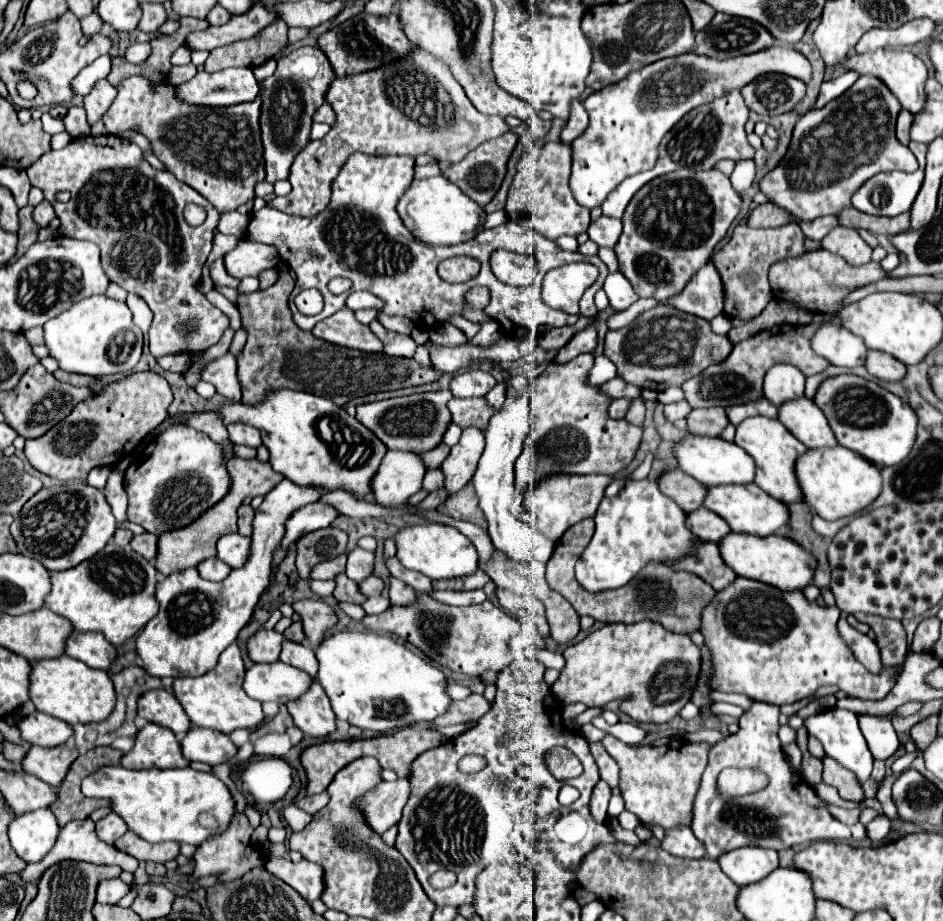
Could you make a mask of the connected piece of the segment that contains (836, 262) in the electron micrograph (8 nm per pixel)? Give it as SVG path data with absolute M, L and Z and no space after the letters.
M815 250L807 252L799 258L787 258L771 266L769 270L769 282L773 288L773 296L777 300L795 302L797 306L817 312L817 314L831 314L839 312L843 308L843 300L847 294L851 294L855 288L867 286L871 282L877 282L881 278L889 278L889 274L879 264L867 264L867 266L847 266L845 260L829 250Z

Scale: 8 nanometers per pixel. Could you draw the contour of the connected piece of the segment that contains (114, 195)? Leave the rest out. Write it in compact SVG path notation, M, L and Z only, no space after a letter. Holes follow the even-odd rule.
M111 134L75 138L63 150L47 152L39 158L39 162L27 168L27 176L31 184L41 188L45 198L53 204L57 218L61 220L59 232L77 240L95 242L101 250L101 264L109 280L117 282L127 292L141 296L149 304L155 314L149 330L149 346L155 358L181 352L199 354L221 340L223 332L229 328L229 318L219 308L215 308L199 290L201 270L213 248L213 230L219 224L219 212L197 190L179 182L167 170L155 170L149 162L145 162L143 152L137 144ZM63 190L71 192L71 200L67 204L57 200L57 194ZM189 202L205 208L207 218L201 226L189 226L185 222L183 208ZM189 318L203 318L203 328L197 328L193 334L183 338L175 332L175 324L185 322Z

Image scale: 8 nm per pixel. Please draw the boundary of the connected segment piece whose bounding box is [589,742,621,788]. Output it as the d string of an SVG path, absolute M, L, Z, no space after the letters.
M595 742L595 744L589 744L591 748L591 754L599 766L599 774L601 774L601 780L605 780L611 788L615 788L619 784L619 764L607 754L607 750L603 748L601 742Z

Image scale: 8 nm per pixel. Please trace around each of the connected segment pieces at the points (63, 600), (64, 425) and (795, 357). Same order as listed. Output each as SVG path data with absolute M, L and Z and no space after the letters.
M113 540L95 556L79 564L77 568L69 568L63 572L51 574L51 592L45 600L45 606L53 610L59 616L65 616L77 632L101 632L113 646L125 644L129 638L133 638L137 632L145 628L145 624L155 618L159 610L159 602L155 598L155 586L157 586L157 568L139 556L133 548L117 546Z
M135 372L121 382L105 386L101 394L81 402L73 412L41 438L25 442L27 460L43 474L57 480L85 480L93 468L117 464L131 444L139 444L163 422L173 400L169 384L155 372Z
M781 324L769 330L759 332L751 340L739 342L733 346L733 352L727 360L721 364L705 368L699 376L693 376L683 384L683 392L691 408L709 408L709 406L737 406L747 404L763 398L763 378L767 370L775 364L793 364L799 368L805 376L813 376L823 372L829 362L819 356L811 348L811 338L823 324L807 324L807 326L793 326L793 324Z

